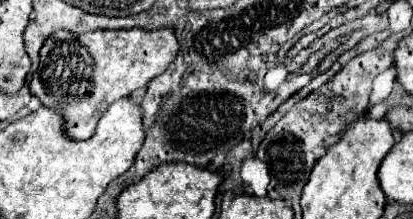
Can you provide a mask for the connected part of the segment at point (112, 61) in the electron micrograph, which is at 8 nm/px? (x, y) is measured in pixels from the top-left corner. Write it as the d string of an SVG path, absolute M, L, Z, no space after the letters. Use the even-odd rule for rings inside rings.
M157 28L145 32L131 30L93 30L81 36L71 36L59 30L49 36L39 54L41 62L31 76L31 94L63 116L65 136L71 140L87 140L93 136L95 126L103 112L119 98L129 96L133 90L145 88L149 80L159 76L175 60L179 42L173 28Z

